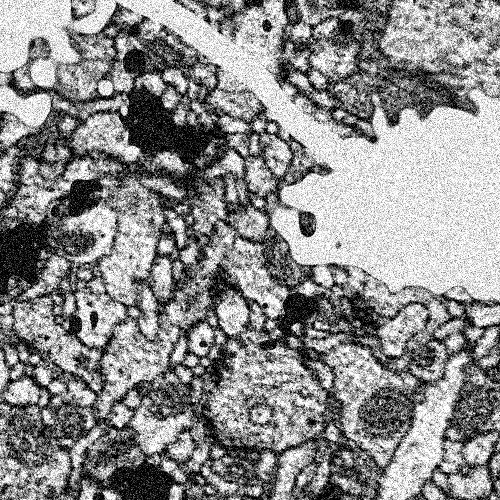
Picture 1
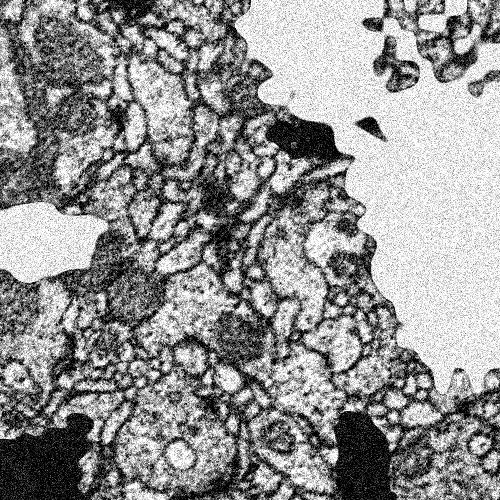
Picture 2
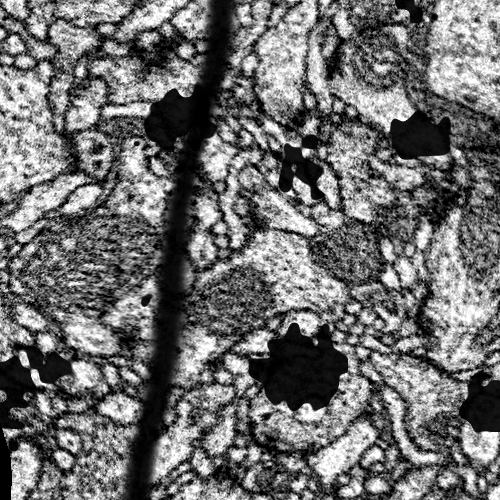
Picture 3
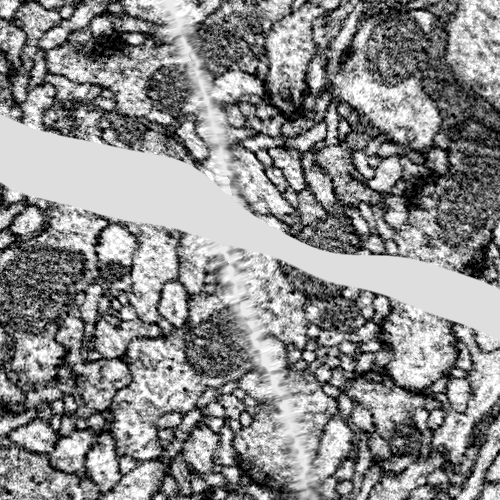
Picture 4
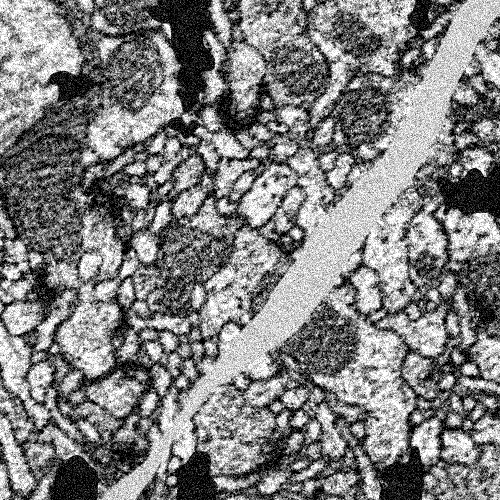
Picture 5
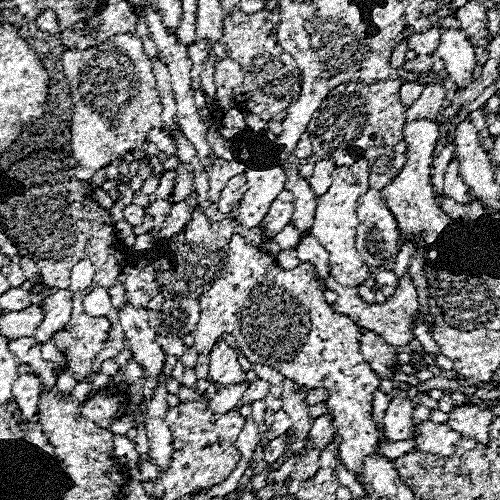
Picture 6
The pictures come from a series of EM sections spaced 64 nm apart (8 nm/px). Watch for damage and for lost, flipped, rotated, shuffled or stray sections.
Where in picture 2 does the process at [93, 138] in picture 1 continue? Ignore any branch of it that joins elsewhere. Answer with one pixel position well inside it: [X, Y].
[290, 166]

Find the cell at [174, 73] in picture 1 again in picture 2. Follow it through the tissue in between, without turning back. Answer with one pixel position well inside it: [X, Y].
[232, 124]

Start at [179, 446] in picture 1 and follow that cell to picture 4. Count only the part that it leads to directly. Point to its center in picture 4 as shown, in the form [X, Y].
[199, 451]

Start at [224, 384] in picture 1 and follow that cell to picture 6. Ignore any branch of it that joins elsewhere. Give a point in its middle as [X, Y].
[204, 448]

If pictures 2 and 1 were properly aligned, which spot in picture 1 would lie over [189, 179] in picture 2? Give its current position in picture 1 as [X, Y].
[225, 132]

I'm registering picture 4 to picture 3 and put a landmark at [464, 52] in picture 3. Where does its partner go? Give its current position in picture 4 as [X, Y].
[481, 39]

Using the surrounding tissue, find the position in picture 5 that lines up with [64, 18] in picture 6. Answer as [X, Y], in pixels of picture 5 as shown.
[99, 0]

